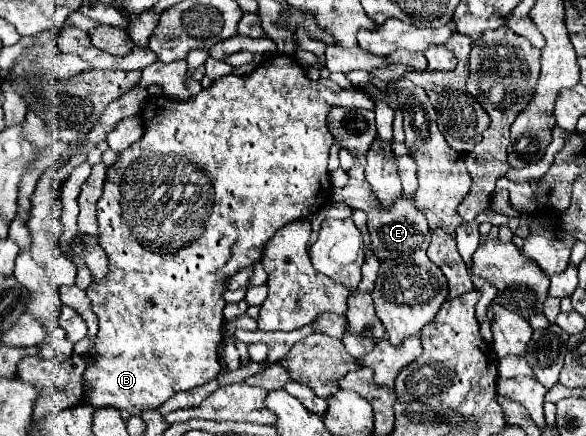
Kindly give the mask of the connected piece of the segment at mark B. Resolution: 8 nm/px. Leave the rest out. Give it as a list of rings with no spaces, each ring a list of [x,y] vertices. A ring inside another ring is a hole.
[[[273,56],[263,60],[253,72],[245,76],[229,74],[223,78],[217,78],[211,88],[201,90],[191,100],[171,100],[165,96],[149,96],[147,104],[143,106],[141,120],[145,126],[145,132],[141,140],[131,144],[127,150],[119,152],[119,158],[115,164],[107,168],[103,194],[97,202],[97,224],[99,224],[99,244],[105,250],[109,258],[109,272],[105,276],[105,282],[93,282],[87,288],[87,296],[91,300],[93,312],[99,320],[99,332],[95,338],[95,344],[87,350],[85,356],[89,356],[93,362],[87,364],[83,372],[83,388],[85,388],[85,400],[87,404],[95,408],[111,406],[117,410],[127,410],[131,416],[139,416],[143,410],[159,408],[165,400],[169,400],[173,394],[181,390],[191,390],[195,386],[203,386],[209,380],[213,380],[221,366],[217,362],[217,352],[223,344],[223,308],[225,300],[221,298],[225,290],[225,280],[235,274],[239,268],[251,266],[259,262],[259,256],[263,256],[263,244],[285,224],[295,222],[299,218],[307,218],[323,204],[329,202],[331,194],[331,182],[327,174],[327,156],[329,148],[333,144],[333,136],[327,130],[327,114],[333,106],[345,108],[361,108],[373,110],[375,102],[357,88],[341,88],[331,80],[311,80],[303,72],[301,64],[295,58],[289,56]]]

